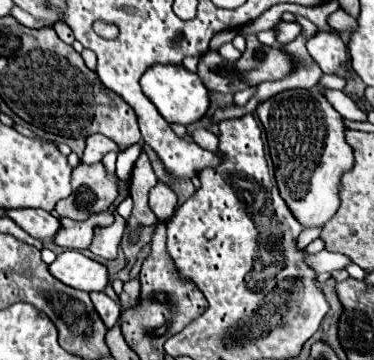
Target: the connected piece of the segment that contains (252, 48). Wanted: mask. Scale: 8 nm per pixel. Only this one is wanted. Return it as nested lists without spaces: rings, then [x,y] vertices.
[[[247,34],[247,50],[241,54],[241,58],[237,62],[229,62],[225,60],[219,52],[209,50],[207,54],[201,56],[199,60],[199,78],[203,80],[207,90],[217,90],[217,92],[237,92],[237,90],[245,90],[249,86],[257,86],[265,80],[279,80],[283,78],[283,74],[287,74],[291,70],[291,58],[279,50],[279,48],[269,48],[257,42],[255,34]]]

